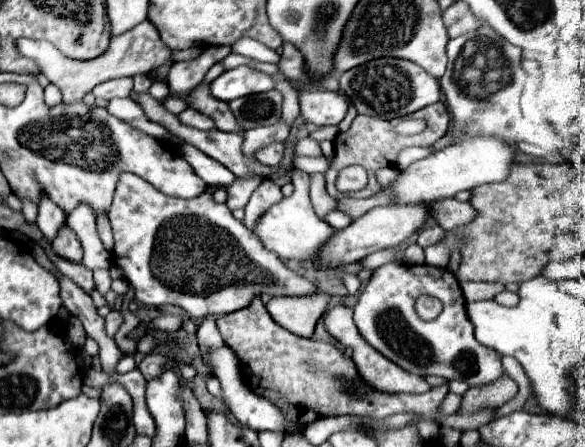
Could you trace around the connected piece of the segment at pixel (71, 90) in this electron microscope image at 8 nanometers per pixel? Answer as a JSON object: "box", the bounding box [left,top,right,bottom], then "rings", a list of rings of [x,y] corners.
{"box":[16,19,172,103],"rings":[[[148,19],[142,21],[140,25],[136,25],[134,29],[126,31],[118,37],[112,37],[112,43],[110,43],[108,51],[104,55],[100,55],[98,59],[92,59],[92,61],[68,59],[52,43],[46,43],[46,41],[20,39],[16,45],[18,45],[18,51],[24,57],[34,59],[40,65],[42,73],[50,79],[50,83],[54,83],[62,91],[62,101],[64,103],[82,101],[82,97],[102,81],[110,81],[110,79],[116,79],[116,77],[132,77],[136,73],[148,73],[148,71],[158,69],[164,63],[172,63],[172,57],[170,57],[172,51],[162,43],[162,39],[158,35],[158,29]]]}

